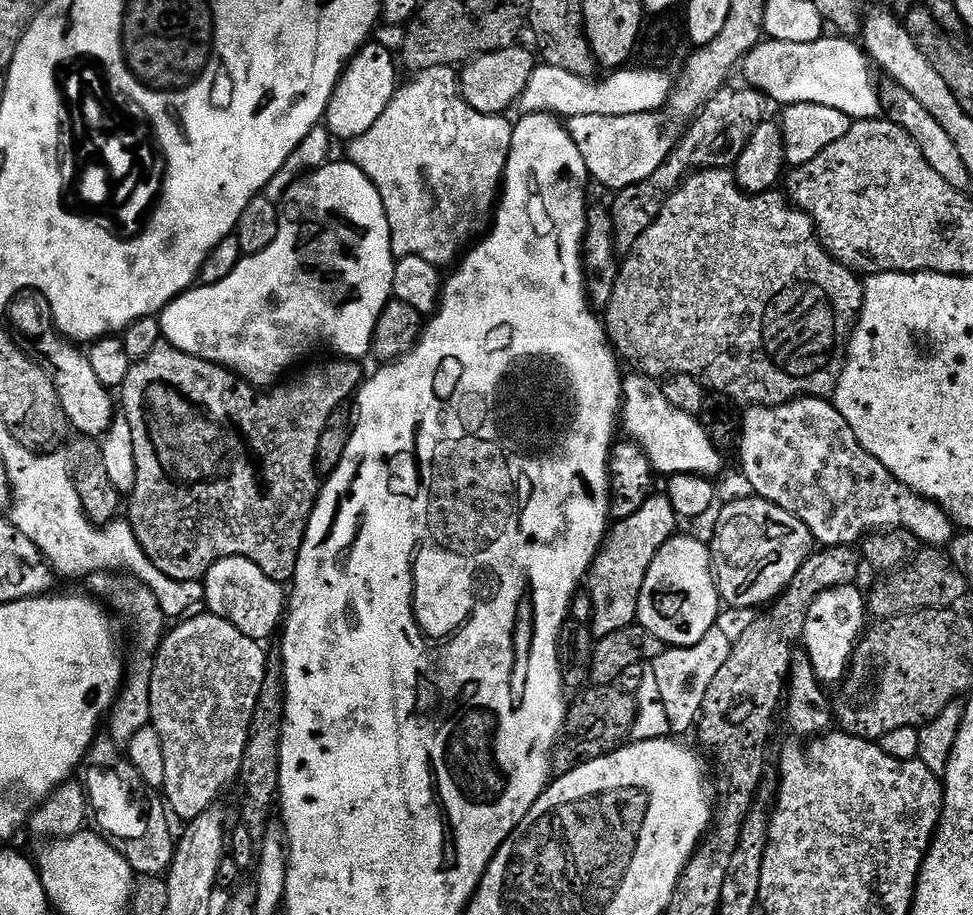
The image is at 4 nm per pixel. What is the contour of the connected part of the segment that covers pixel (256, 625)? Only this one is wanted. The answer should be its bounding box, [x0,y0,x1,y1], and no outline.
[204,556,286,641]

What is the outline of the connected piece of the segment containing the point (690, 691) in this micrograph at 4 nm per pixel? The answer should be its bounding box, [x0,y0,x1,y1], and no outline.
[650,624,732,736]

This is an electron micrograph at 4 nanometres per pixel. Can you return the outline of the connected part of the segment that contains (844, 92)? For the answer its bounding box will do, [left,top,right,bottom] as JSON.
[741,34,883,120]

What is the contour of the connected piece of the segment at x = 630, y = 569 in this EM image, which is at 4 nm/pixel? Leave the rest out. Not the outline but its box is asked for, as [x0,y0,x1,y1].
[586,494,678,637]

